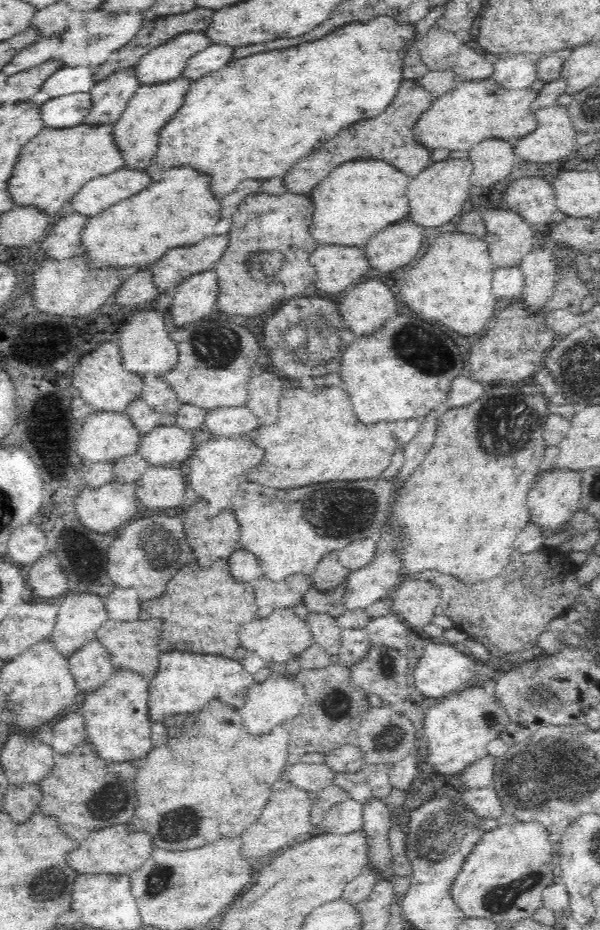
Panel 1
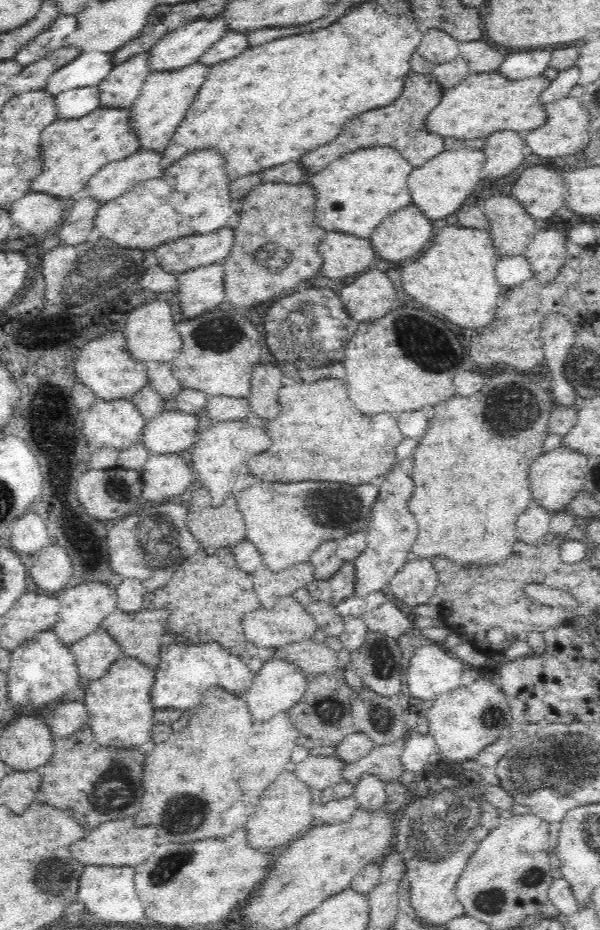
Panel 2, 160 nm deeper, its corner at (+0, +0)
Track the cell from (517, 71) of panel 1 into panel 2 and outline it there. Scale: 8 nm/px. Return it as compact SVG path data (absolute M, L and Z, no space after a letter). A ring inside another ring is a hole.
M532 49L507 55L496 70L506 80L516 82L526 78L534 78L543 74L549 67L550 49Z

